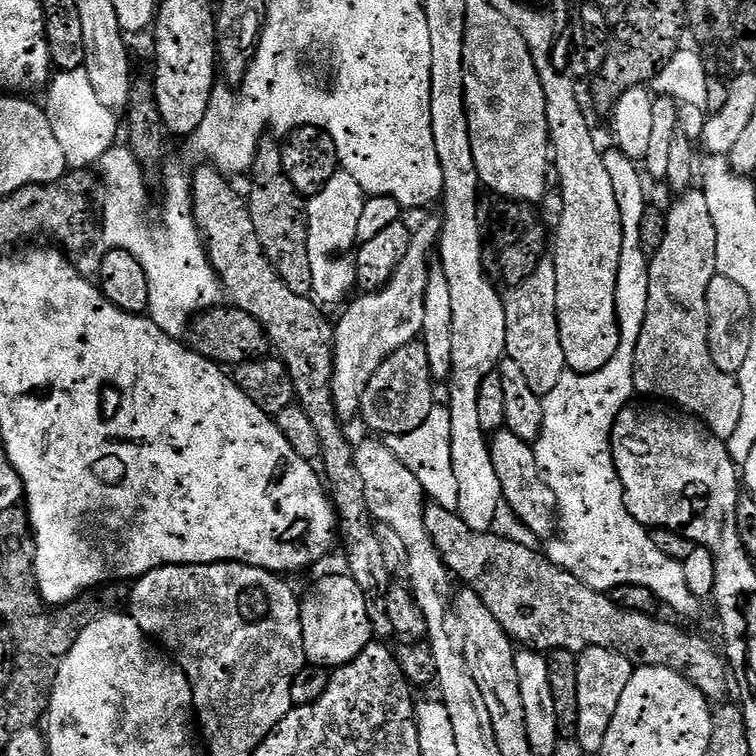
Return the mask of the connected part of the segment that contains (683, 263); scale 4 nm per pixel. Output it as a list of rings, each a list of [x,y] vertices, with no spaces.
[[[687,190],[679,193],[675,197],[672,209],[668,212],[668,225],[664,228],[664,237],[660,240],[660,245],[656,248],[656,253],[651,253],[649,263],[649,300],[646,302],[645,321],[642,322],[641,337],[638,338],[636,349],[634,350],[634,364],[632,366],[632,387],[637,393],[640,392],[641,397],[655,398],[660,402],[667,402],[669,405],[675,406],[677,409],[683,410],[689,416],[695,416],[701,420],[705,426],[719,440],[727,442],[734,434],[734,430],[738,430],[738,422],[742,419],[742,390],[740,389],[739,379],[733,373],[718,370],[718,366],[714,366],[714,358],[710,354],[710,342],[708,341],[708,307],[706,306],[706,290],[710,286],[710,282],[718,275],[716,271],[716,235],[714,234],[714,218],[710,218],[710,208],[706,206],[706,198],[703,191]]]

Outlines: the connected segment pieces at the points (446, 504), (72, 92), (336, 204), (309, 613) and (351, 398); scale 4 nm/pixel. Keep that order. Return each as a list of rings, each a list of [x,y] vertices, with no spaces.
[[[433,406],[428,411],[428,417],[420,421],[420,425],[412,432],[401,436],[387,437],[386,445],[396,455],[406,469],[418,478],[424,488],[425,497],[431,503],[442,506],[451,512],[460,508],[458,481],[454,474],[453,459],[451,458],[450,414],[447,407]]]
[[[83,67],[57,71],[47,85],[47,92],[48,121],[54,130],[54,138],[58,138],[62,146],[62,154],[66,154],[69,169],[84,170],[89,167],[87,164],[95,165],[106,150],[117,143],[117,113],[98,102],[98,94],[94,94],[94,86]]]
[[[338,170],[330,182],[306,204],[308,221],[308,257],[310,258],[310,274],[312,275],[311,295],[321,305],[336,304],[339,300],[349,299],[348,291],[357,287],[356,270],[351,259],[335,260],[339,252],[351,249],[357,243],[358,217],[362,214],[362,206],[366,193],[358,182],[346,171]]]
[[[347,573],[320,577],[301,597],[300,621],[305,659],[320,667],[341,668],[369,647],[374,635],[362,590]]]
[[[439,217],[426,219],[413,231],[412,240],[408,244],[407,252],[399,263],[398,270],[393,274],[390,282],[378,292],[365,293],[355,298],[346,306],[346,312],[341,316],[339,322],[335,323],[333,329],[333,361],[331,394],[335,404],[336,416],[348,424],[353,417],[356,418],[360,409],[361,399],[364,397],[366,386],[371,382],[373,374],[378,367],[404,345],[413,343],[422,334],[422,323],[425,317],[425,296],[429,293],[428,270],[426,268],[426,255],[437,247],[441,230],[441,219]]]

